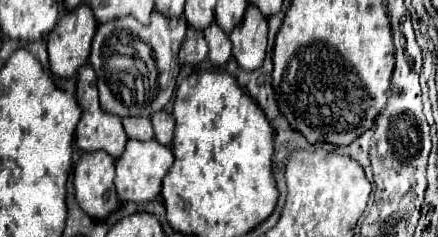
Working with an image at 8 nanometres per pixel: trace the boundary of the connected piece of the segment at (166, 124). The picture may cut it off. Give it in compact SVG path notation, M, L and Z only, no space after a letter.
M160 110L160 112L156 112L154 116L150 116L150 120L152 120L152 126L154 126L154 138L156 138L160 144L170 146L172 136L174 136L174 126L176 126L174 116L168 114L166 110Z

